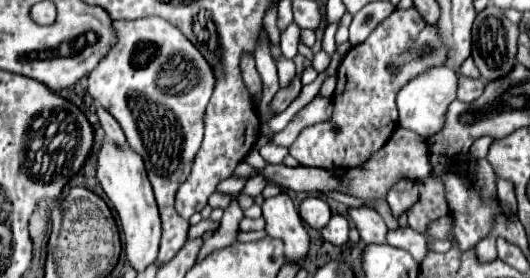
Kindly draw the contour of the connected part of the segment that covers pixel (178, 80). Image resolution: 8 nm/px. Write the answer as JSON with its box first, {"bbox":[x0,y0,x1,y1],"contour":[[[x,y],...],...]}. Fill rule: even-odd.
{"bbox":[87,16,215,262],"contour":[[[159,16],[119,20],[113,28],[117,32],[117,44],[113,44],[101,64],[89,74],[87,92],[121,124],[127,144],[145,160],[163,222],[157,260],[167,262],[181,250],[191,226],[175,212],[173,200],[181,182],[189,176],[201,146],[201,120],[215,78],[197,48],[173,24]],[[169,64],[173,64],[173,70],[169,70]],[[145,104],[155,108],[145,108]]]}

